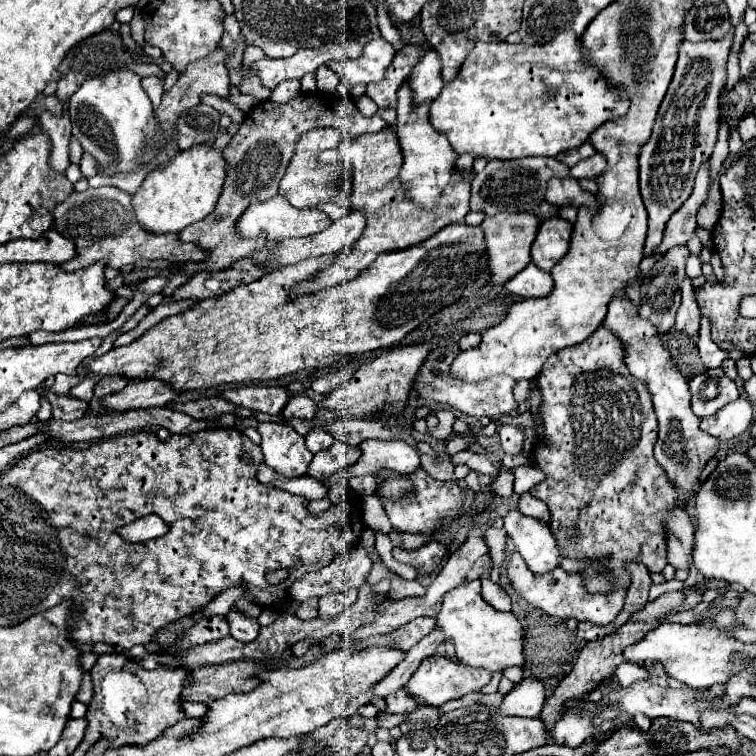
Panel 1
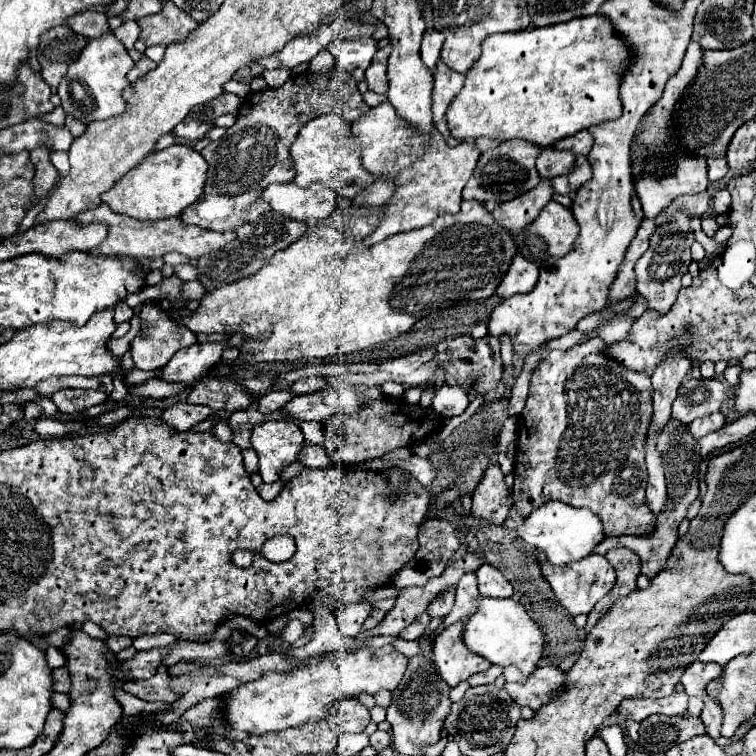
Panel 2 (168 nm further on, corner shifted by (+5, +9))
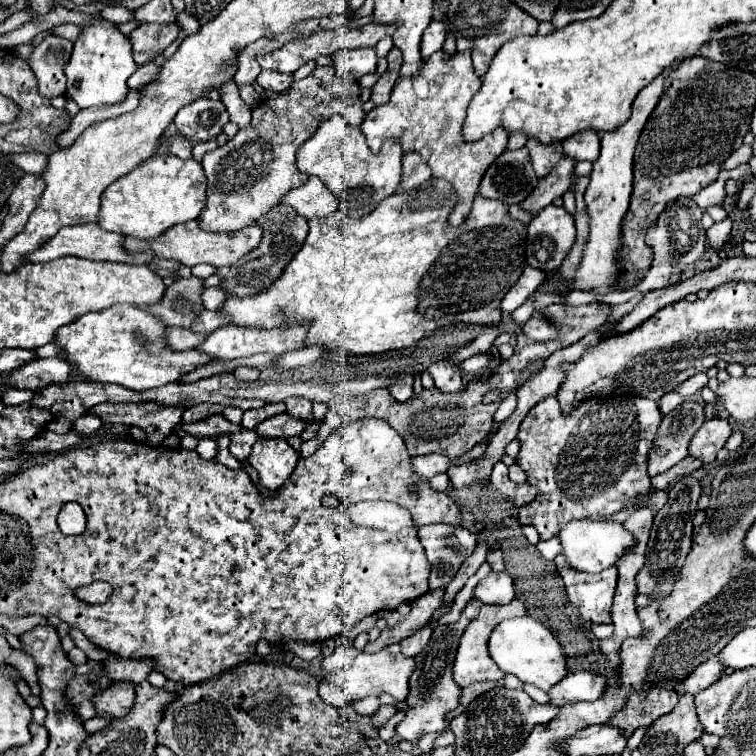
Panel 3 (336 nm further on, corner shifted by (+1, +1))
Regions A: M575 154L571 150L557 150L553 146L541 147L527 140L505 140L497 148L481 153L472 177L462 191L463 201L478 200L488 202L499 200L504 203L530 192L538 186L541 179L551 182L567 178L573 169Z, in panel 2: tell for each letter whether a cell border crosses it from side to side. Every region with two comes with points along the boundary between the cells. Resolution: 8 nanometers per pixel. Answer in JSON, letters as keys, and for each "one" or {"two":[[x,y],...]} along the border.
{"A":{"two":[[541,147],[534,162],[538,175],[541,178]]}}

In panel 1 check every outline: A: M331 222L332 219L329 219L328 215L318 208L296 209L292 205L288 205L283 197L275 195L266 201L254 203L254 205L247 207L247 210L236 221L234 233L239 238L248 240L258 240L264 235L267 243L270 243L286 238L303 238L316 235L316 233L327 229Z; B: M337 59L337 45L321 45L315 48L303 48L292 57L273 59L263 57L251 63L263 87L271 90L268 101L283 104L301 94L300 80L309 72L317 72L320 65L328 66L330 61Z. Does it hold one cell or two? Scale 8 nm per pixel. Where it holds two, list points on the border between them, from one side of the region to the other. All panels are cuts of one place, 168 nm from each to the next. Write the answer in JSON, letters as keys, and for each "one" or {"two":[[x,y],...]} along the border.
{"A":"one","B":{"two":[[299,80],[296,78],[283,80],[271,92]]}}

